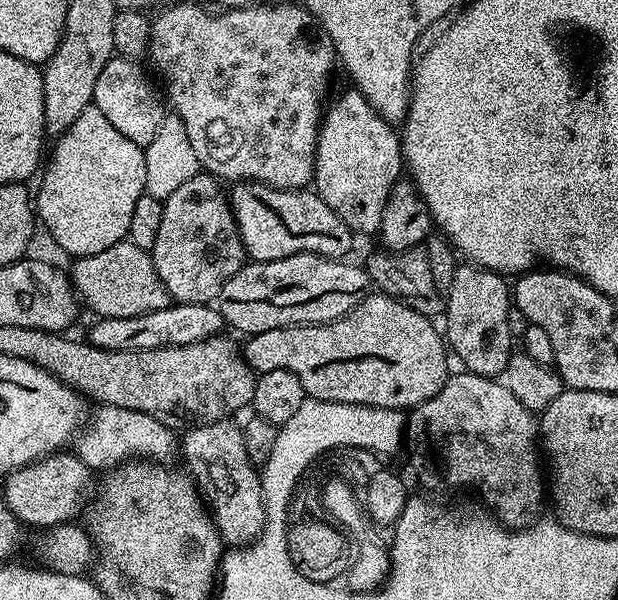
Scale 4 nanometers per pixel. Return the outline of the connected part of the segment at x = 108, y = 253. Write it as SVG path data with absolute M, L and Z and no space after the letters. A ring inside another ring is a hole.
M129 238L100 250L100 254L79 256L73 261L74 269L68 275L81 303L86 304L101 318L132 318L136 314L148 314L152 310L164 310L172 301L160 274L156 274L154 258L150 252L140 250Z

